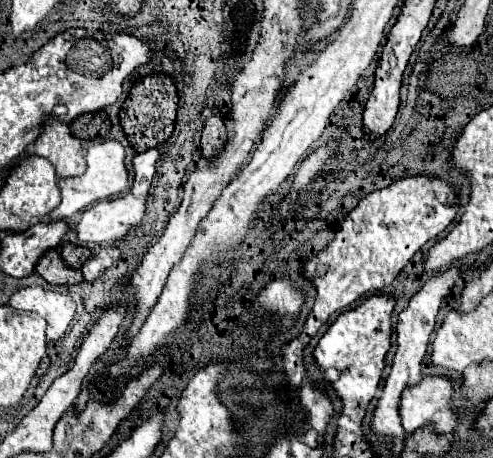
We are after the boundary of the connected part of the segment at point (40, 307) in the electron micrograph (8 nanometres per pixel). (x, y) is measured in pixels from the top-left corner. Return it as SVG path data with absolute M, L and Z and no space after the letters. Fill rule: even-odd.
M37 284L13 292L9 304L15 310L37 312L41 318L45 318L49 340L59 340L75 316L75 302L67 294L51 292Z

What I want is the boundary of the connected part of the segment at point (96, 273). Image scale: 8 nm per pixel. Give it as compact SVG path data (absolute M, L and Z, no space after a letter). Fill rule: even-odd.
M103 246L95 256L91 256L91 258L83 264L83 268L81 268L83 278L85 278L85 280L95 280L95 278L99 278L117 258L119 258L119 250L117 250L115 246Z

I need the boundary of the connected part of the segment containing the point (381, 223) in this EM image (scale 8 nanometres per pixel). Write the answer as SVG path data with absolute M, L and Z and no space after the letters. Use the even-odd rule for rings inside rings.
M423 174L401 178L391 186L371 192L369 196L359 200L359 204L347 214L341 230L331 240L331 244L305 264L305 274L317 286L317 300L299 338L293 338L289 346L283 348L288 391L291 392L302 384L303 348L331 318L331 314L351 306L363 294L387 288L415 256L415 252L421 250L429 240L437 238L453 222L457 212L451 210L453 206L457 206L457 190L451 184ZM317 264L329 266L325 276L317 274Z

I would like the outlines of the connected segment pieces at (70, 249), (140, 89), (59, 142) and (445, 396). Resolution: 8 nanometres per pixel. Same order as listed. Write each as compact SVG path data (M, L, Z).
M63 242L61 244L61 258L67 266L79 270L81 264L91 256L89 248L87 246L77 246L77 244L71 244L71 242Z
M149 74L145 78L139 78L133 84L127 100L123 102L123 106L119 110L119 120L121 120L121 128L123 128L131 148L135 152L145 152L149 148L157 148L171 136L175 116L177 116L177 102L179 102L177 88L173 84L173 78L167 74Z
M47 114L43 120L43 130L33 142L33 152L47 158L55 166L59 178L83 174L87 168L81 140L71 134L65 122L53 118L51 114Z
M425 374L419 384L409 386L407 390L403 390L399 412L401 412L401 418L403 418L405 432L413 434L417 428L427 426L427 424L433 424L437 434L453 432L457 428L457 424L461 422L463 412L459 414L459 408L457 410L453 408L451 396L453 396L453 382L443 374Z

